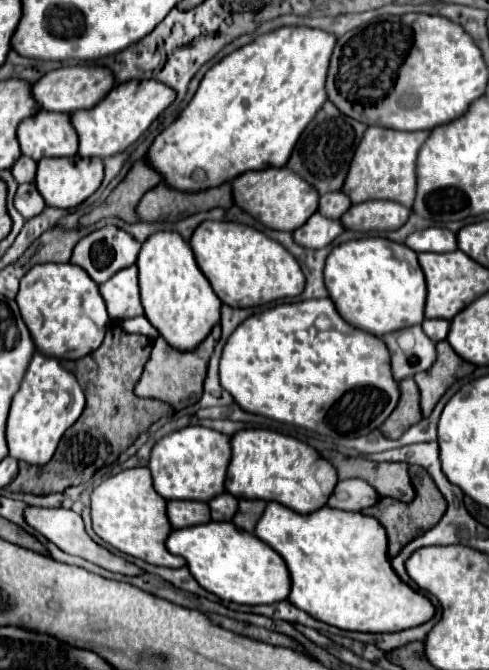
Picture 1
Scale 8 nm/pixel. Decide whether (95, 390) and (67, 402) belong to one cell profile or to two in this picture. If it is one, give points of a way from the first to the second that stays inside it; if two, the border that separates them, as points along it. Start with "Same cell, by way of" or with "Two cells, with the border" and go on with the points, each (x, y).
Two cells, with the border (54, 455), (64, 433), (74, 425), (85, 409), (85, 393), (82, 391), (77, 377), (71, 371), (64, 369), (60, 365), (59, 360)

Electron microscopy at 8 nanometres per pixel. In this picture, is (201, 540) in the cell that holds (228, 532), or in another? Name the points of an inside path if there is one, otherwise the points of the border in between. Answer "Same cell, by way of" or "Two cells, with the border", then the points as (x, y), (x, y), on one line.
Same cell, by way of (215, 536)

